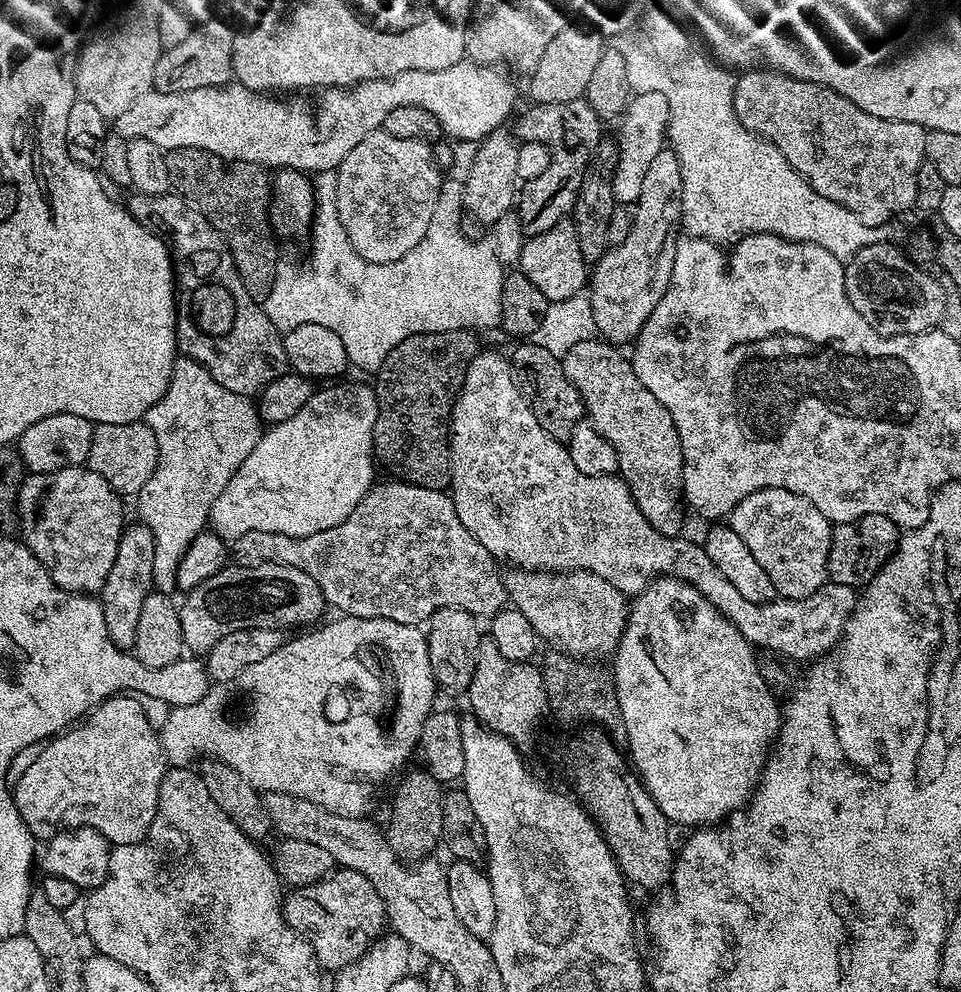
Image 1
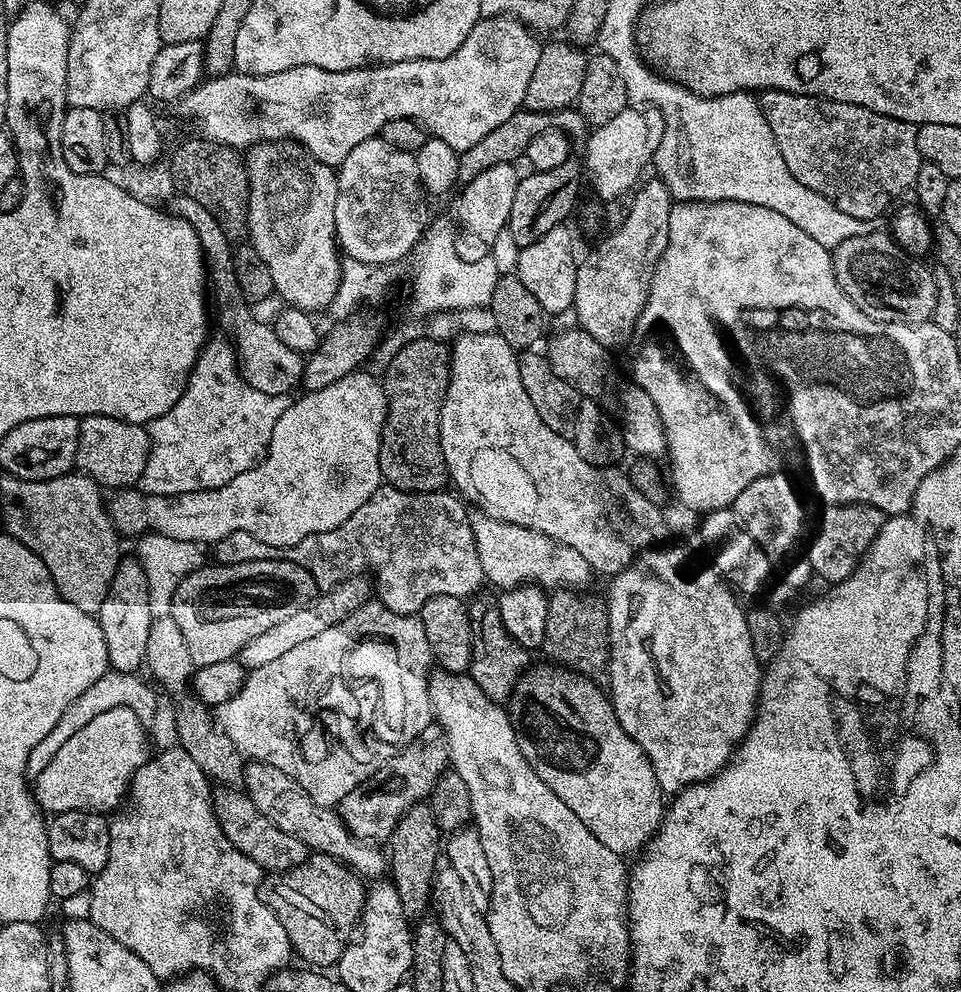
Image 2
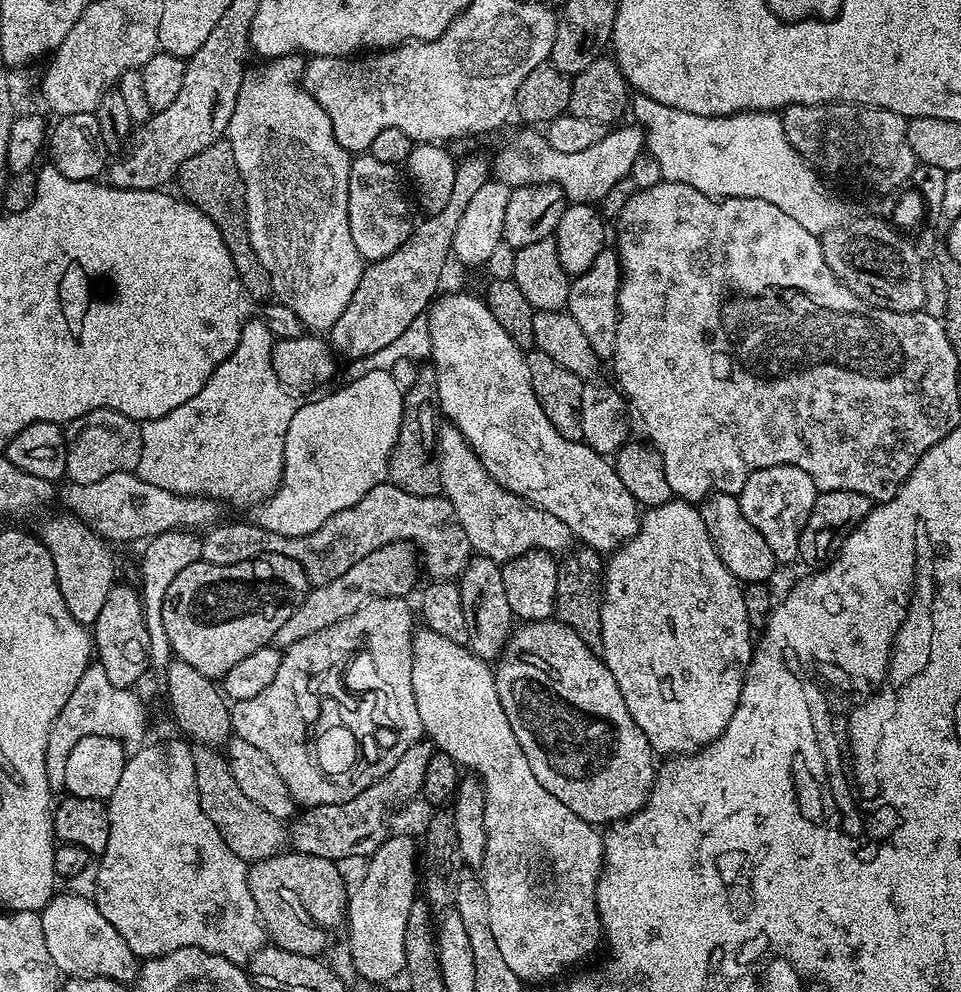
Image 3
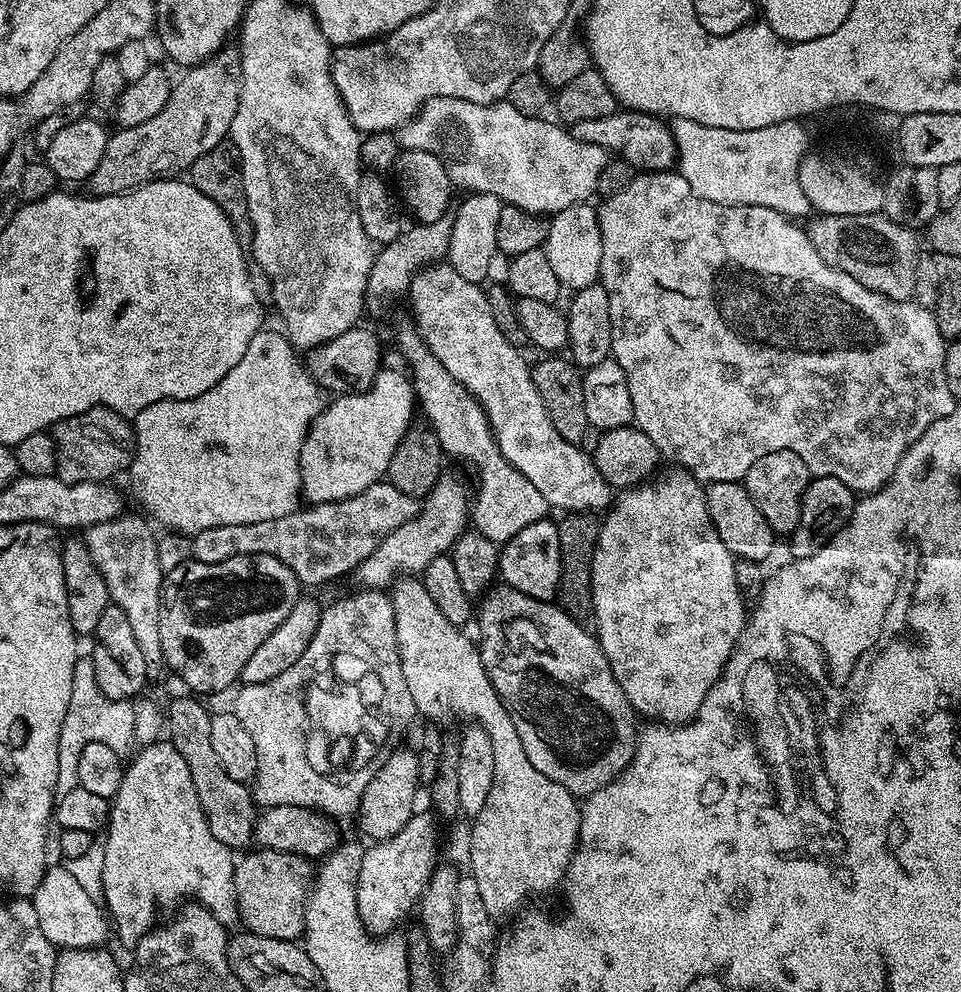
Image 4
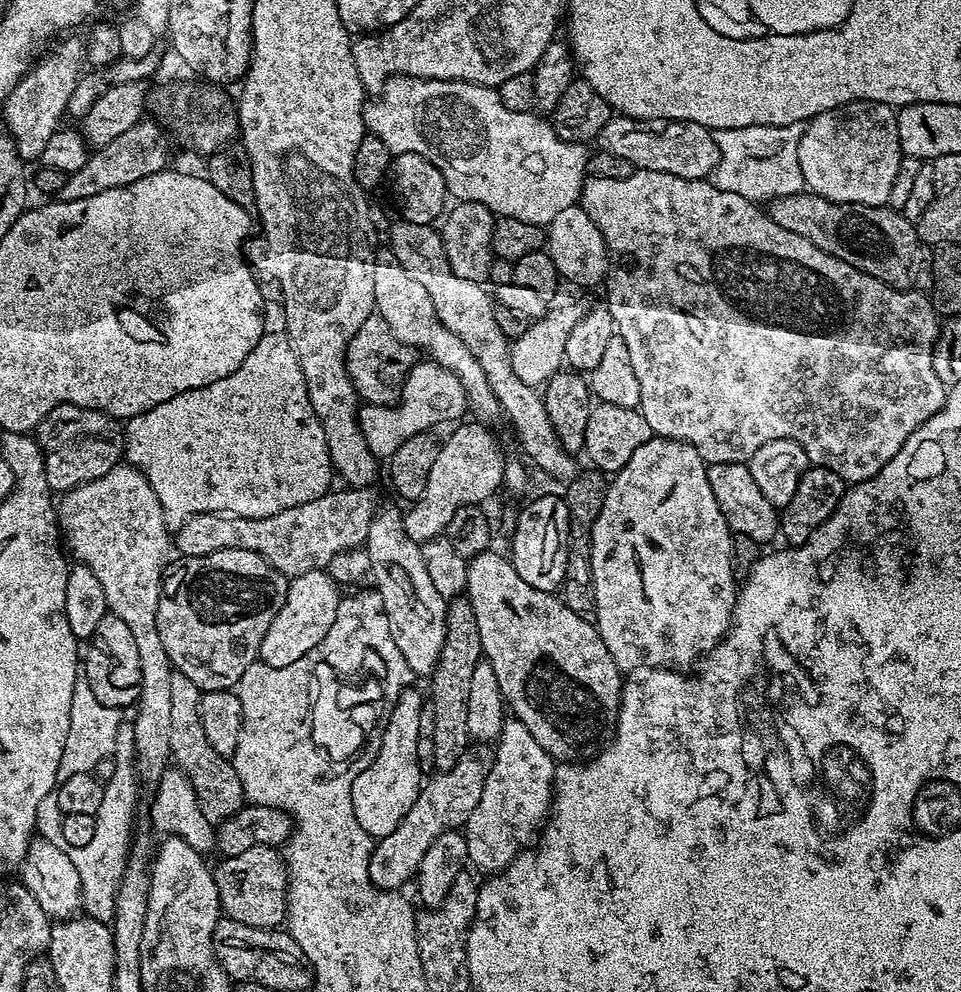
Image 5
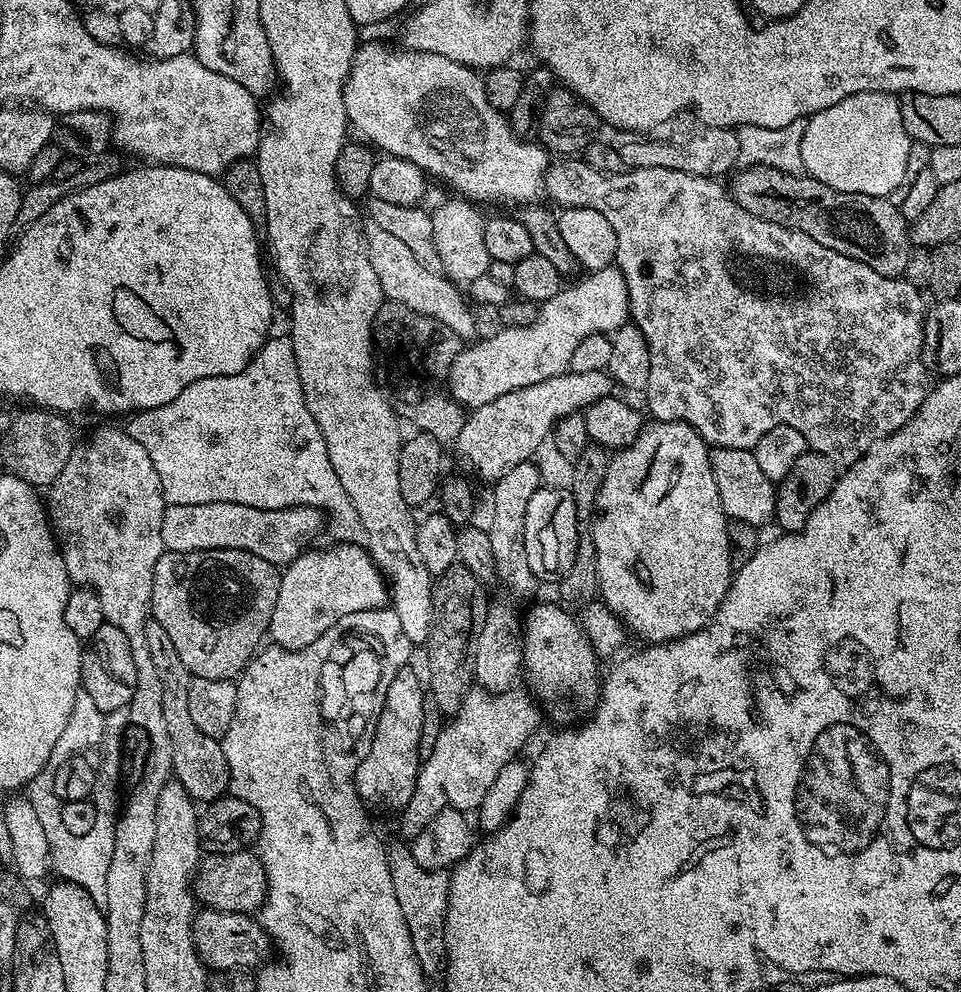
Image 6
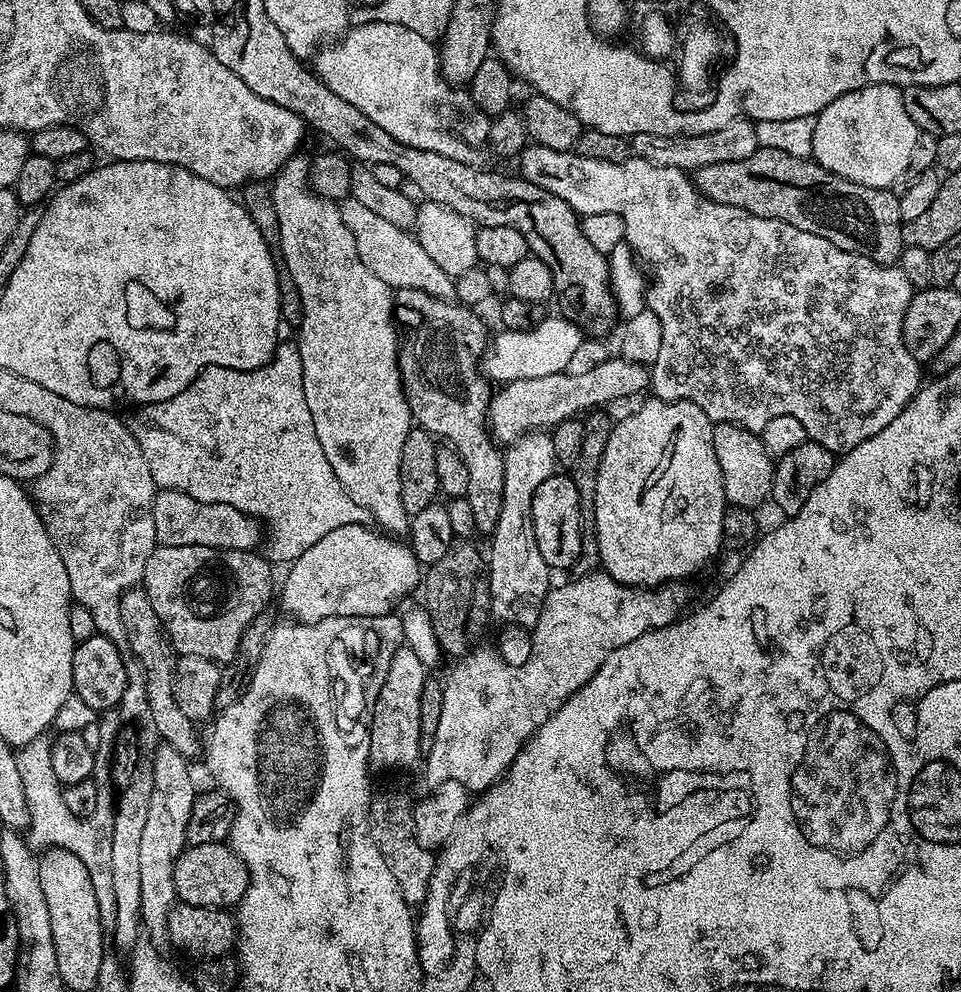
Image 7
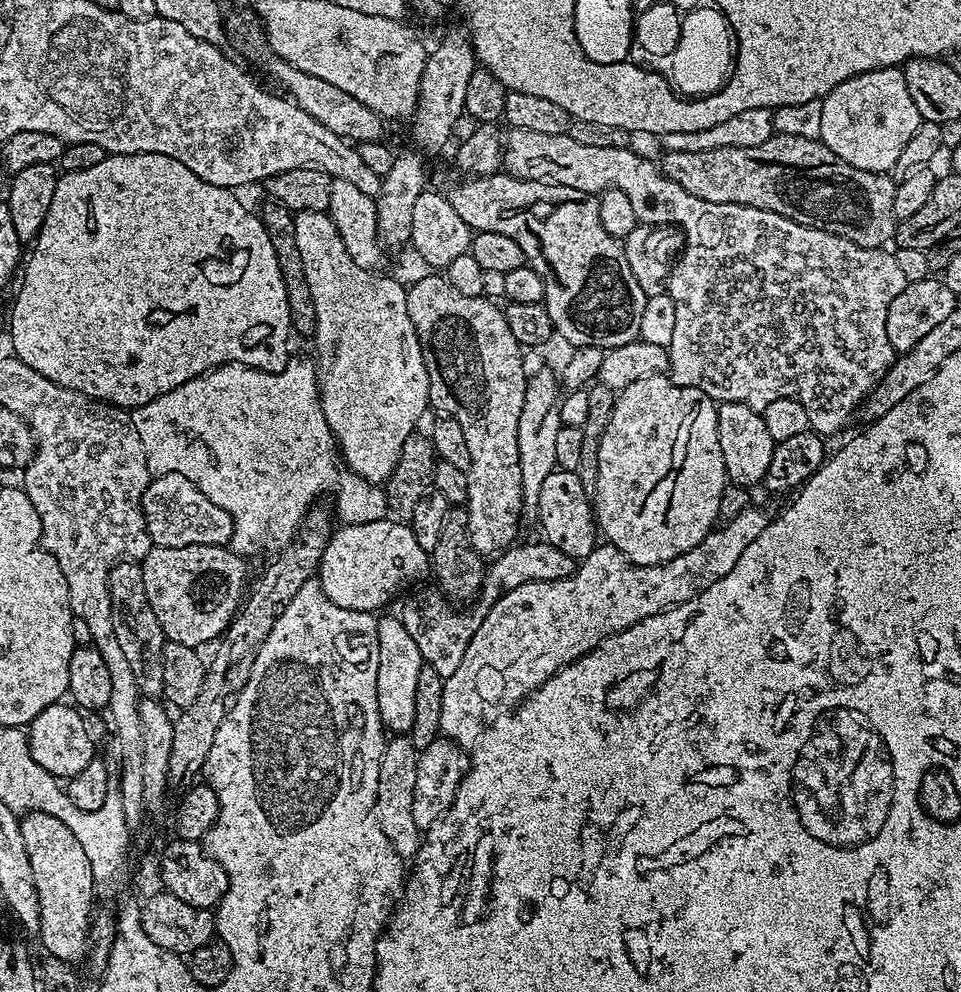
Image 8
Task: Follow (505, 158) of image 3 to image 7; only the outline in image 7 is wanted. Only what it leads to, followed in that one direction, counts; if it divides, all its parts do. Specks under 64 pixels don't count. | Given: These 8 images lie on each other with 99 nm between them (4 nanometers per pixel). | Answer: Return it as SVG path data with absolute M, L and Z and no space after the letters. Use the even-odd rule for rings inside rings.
M390 22L349 27L337 40L340 40L337 44L319 49L321 52L314 63L316 75L338 94L338 98L346 98L346 102L358 106L370 122L382 126L390 138L418 150L434 150L434 154L449 154L456 140L465 140L472 148L485 147L490 118L476 105L471 91L453 87L440 75L438 48L433 41L422 38L422 34L414 34L414 30L406 30L406 26L394 26Z

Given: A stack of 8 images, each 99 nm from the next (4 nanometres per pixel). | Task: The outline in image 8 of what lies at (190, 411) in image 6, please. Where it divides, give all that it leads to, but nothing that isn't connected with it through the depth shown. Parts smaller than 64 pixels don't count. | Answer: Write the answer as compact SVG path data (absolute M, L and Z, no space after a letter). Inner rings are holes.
M289 359L280 372L263 372L261 368L248 368L244 364L221 364L196 376L190 382L146 402L141 408L131 409L132 424L142 438L146 450L146 462L153 477L162 474L182 474L190 478L222 510L226 510L228 496L238 488L244 466L248 460L260 462L270 456L270 444L284 444L294 432L296 424L308 424L310 420L321 420L324 411L320 408L320 385L318 368L308 360Z

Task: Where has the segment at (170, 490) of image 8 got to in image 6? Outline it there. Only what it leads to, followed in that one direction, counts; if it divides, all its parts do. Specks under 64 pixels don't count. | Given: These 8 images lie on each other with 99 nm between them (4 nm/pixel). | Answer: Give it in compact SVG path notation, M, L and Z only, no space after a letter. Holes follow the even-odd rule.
M207 502L202 505L168 504L162 518L162 542L169 552L217 552L220 548L246 550L250 554L258 554L258 558L266 558L266 562L271 564L287 566L299 558L313 543L311 540L319 534L324 520L326 521L326 516L321 509L309 508L307 504L278 510L242 506L238 502Z

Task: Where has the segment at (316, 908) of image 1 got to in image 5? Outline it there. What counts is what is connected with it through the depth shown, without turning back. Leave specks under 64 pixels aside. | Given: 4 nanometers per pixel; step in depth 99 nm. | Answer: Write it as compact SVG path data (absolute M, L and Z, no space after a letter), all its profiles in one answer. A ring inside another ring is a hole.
M273 845L266 846L250 846L250 850L242 850L242 854L234 854L233 856L223 857L219 861L220 865L215 865L214 875L216 885L218 886L218 898L220 899L220 911L227 919L234 922L246 922L246 926L254 926L255 928L280 928L285 923L286 913L288 911L288 865L284 863L284 857Z

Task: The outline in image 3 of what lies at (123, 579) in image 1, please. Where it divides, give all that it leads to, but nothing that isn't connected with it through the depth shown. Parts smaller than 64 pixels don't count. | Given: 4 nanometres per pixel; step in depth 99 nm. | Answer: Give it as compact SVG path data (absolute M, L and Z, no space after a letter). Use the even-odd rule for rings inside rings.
M123 582L113 584L102 611L90 625L90 635L95 659L102 666L102 670L106 670L110 682L114 682L114 686L119 688L135 689L138 681L146 674L149 664L146 618L141 593Z

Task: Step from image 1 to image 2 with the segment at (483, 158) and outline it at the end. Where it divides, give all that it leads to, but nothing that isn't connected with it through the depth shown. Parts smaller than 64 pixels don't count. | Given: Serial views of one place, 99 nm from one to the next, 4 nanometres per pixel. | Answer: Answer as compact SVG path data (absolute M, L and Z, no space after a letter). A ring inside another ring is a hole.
M515 163L495 164L488 170L482 170L478 178L459 189L461 192L456 200L454 220L458 225L458 251L461 256L481 260L483 256L489 255L494 238L498 238L498 234L507 229L510 205L514 203L514 194L518 190L521 178L521 173L516 172L516 167Z

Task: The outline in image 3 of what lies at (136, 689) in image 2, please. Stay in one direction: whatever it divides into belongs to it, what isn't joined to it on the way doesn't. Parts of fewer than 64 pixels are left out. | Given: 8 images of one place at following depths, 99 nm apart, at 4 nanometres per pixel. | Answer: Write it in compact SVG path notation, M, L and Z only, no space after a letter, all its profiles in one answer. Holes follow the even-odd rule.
M99 662L89 664L86 674L78 678L78 686L74 686L74 694L70 694L70 702L62 706L62 714L52 727L48 739L48 761L46 770L56 778L63 777L66 770L66 758L70 750L82 738L87 736L106 736L114 738L122 745L125 753L137 752L144 747L148 732L148 716L144 713L145 701L131 688L119 688L110 682L106 670L102 670Z

